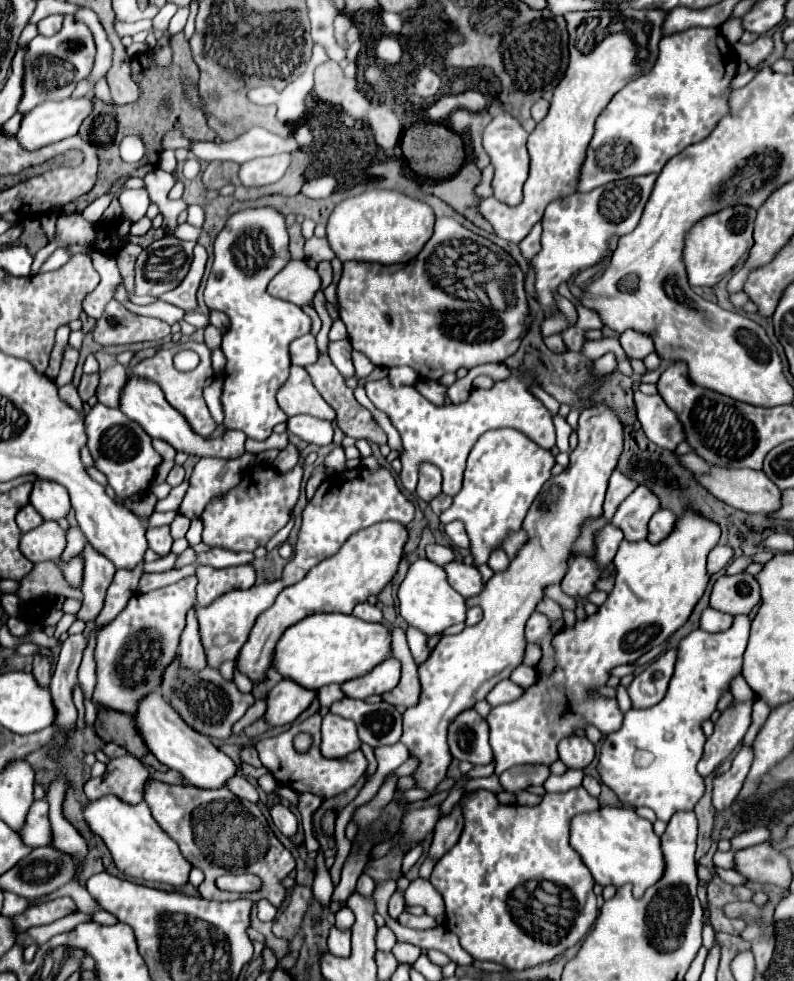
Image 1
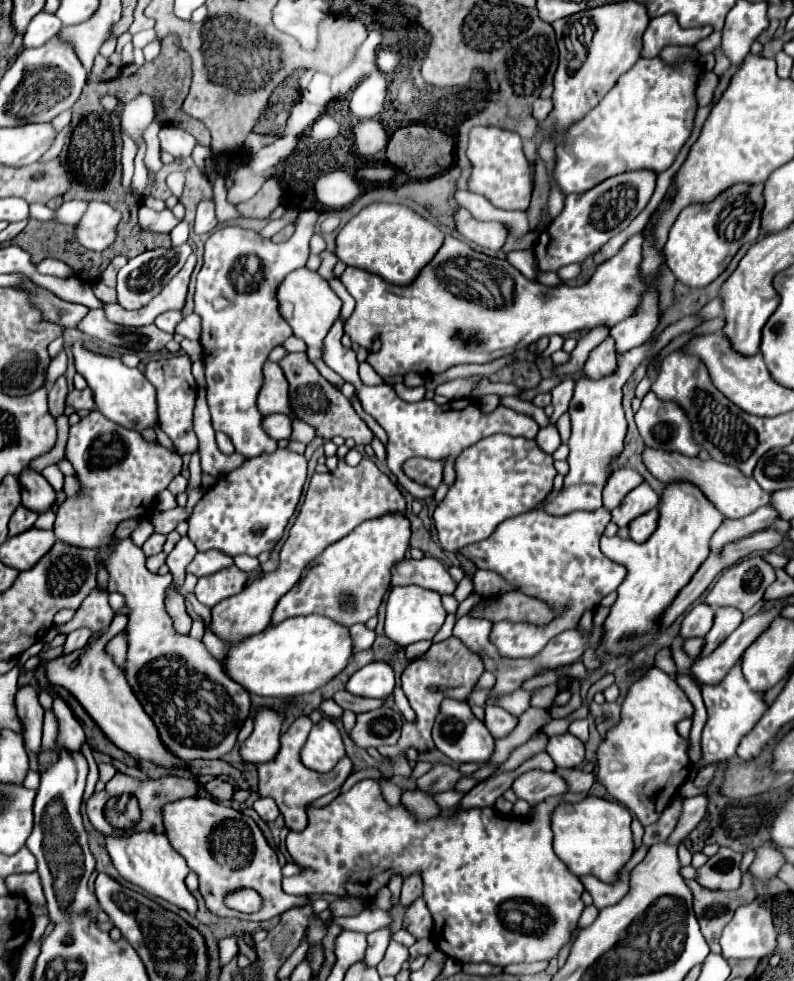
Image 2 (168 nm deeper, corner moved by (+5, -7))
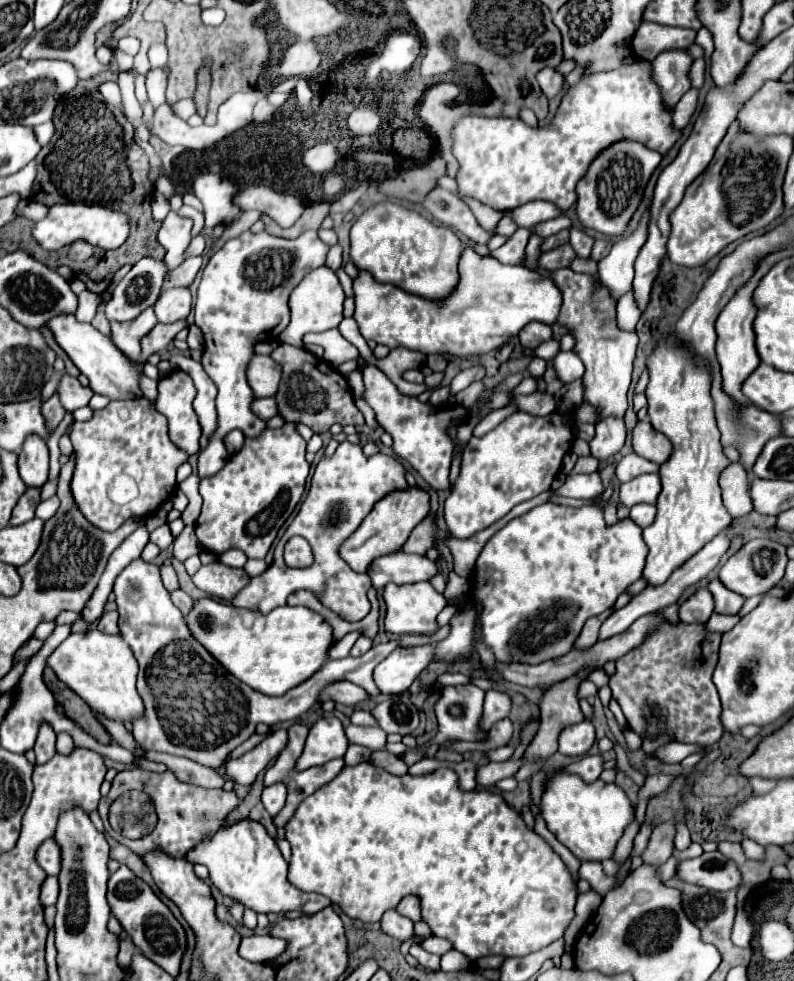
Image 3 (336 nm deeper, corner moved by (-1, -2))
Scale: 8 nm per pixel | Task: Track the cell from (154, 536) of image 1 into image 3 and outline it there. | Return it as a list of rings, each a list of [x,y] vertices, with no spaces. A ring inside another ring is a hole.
[[[163,524],[163,526],[159,526],[157,530],[153,530],[153,532],[151,532],[151,542],[157,544],[161,550],[165,550],[165,548],[173,542],[173,536],[171,536],[171,532],[169,532],[169,526]]]

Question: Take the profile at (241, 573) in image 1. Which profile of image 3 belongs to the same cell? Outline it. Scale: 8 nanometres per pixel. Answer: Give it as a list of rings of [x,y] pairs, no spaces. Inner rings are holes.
[[[211,562],[201,566],[201,570],[193,576],[193,584],[203,590],[207,596],[215,596],[221,600],[231,600],[243,586],[249,584],[249,576],[243,568],[231,568],[223,562]]]

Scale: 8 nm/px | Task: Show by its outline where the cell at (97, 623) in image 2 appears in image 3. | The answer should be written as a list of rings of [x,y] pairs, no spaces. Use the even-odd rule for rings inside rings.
[[[117,610],[105,612],[105,614],[101,616],[97,628],[99,628],[101,632],[107,632],[107,634],[117,634],[117,632],[119,632],[119,628],[117,628],[117,616],[119,616]]]

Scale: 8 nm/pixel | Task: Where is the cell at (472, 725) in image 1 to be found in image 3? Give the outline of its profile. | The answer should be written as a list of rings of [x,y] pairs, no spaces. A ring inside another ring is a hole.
[[[475,684],[445,686],[435,704],[439,732],[435,744],[443,742],[483,742],[487,734],[479,730],[485,692]]]

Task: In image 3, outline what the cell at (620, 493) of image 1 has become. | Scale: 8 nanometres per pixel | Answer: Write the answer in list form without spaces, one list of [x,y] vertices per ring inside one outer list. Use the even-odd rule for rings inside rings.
[[[629,454],[625,456],[615,470],[615,478],[619,484],[629,482],[631,478],[637,478],[641,474],[649,474],[649,472],[659,472],[659,466],[655,462],[649,462],[637,454]]]

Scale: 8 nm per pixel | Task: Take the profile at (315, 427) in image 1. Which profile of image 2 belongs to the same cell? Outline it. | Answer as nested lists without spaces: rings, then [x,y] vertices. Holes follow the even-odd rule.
[[[275,413],[275,415],[265,415],[263,417],[263,429],[267,431],[267,435],[271,435],[273,439],[289,439],[291,435],[291,419],[283,413]]]

